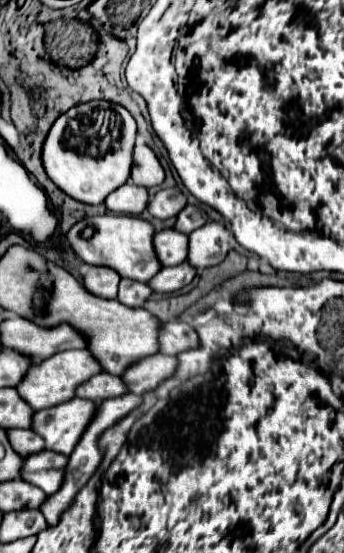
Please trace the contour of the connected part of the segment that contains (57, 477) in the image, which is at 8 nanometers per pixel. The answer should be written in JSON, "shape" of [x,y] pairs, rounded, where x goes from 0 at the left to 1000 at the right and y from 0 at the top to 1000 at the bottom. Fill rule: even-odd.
{"shape":[[[137,814],[73,828],[61,864],[125,882],[131,893],[148,893],[183,875],[183,846],[195,846],[195,825]]]}

